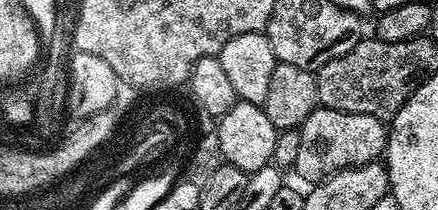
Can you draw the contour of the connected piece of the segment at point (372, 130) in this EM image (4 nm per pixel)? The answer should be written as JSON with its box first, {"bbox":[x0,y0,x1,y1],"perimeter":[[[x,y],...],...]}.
{"bbox":[294,108,389,180],"perimeter":[[[317,108],[310,112],[298,129],[301,134],[301,144],[294,170],[304,178],[312,178],[311,180],[323,180],[340,170],[349,170],[351,166],[364,166],[367,162],[377,161],[385,153],[388,144],[389,127],[374,116],[362,116],[362,112],[338,112]]]}

